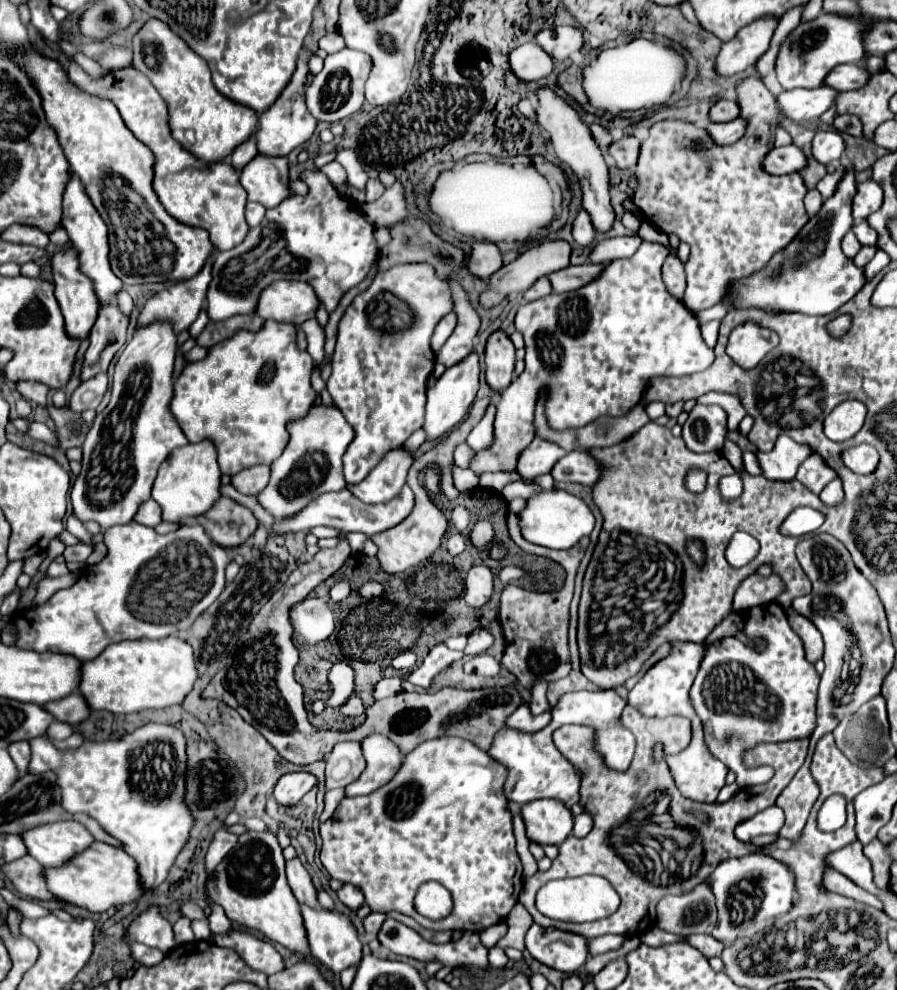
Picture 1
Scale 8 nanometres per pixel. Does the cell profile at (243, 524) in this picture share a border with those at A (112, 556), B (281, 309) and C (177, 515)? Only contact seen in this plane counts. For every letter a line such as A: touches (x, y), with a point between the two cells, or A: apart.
A: touches (208, 535)
B: apart
C: touches (208, 510)

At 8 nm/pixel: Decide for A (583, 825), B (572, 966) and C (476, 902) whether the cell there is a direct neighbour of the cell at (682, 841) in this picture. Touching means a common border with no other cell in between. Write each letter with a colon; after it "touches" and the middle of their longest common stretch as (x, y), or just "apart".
A: touches (589, 831)
B: touches (561, 930)
C: touches (521, 891)

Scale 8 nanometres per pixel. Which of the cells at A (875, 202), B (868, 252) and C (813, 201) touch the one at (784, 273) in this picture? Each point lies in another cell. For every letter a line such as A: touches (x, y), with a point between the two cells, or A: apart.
A: touches (851, 202)
B: touches (856, 264)
C: touches (819, 209)

